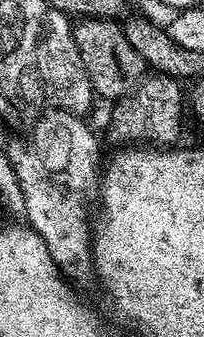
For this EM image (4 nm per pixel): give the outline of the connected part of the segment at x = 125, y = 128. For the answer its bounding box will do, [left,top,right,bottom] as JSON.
[106,74,184,147]

